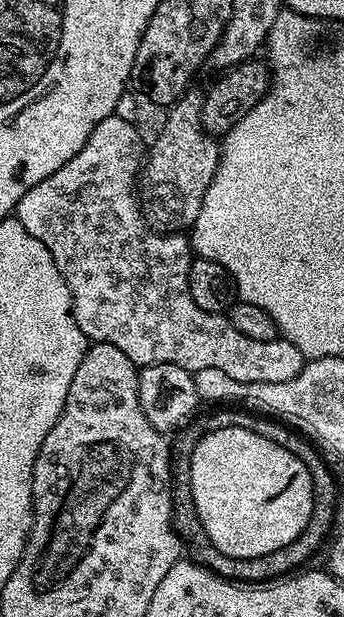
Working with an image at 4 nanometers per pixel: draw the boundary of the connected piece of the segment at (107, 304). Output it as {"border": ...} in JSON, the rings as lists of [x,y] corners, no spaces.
{"border":[[[115,114],[104,118],[104,122],[100,122],[100,126],[96,126],[96,130],[92,130],[88,142],[80,150],[80,154],[76,154],[76,158],[64,162],[64,166],[60,166],[60,170],[56,170],[56,174],[48,174],[48,178],[44,178],[44,182],[36,182],[36,186],[32,186],[32,190],[28,190],[24,194],[24,198],[20,198],[16,209],[16,219],[20,222],[20,226],[24,226],[24,230],[28,230],[28,234],[32,234],[32,238],[37,238],[38,241],[44,242],[44,246],[48,246],[48,254],[52,254],[52,262],[56,262],[56,270],[60,270],[70,291],[76,326],[80,326],[87,341],[116,346],[120,350],[124,350],[124,354],[128,354],[128,358],[139,366],[171,364],[193,373],[215,368],[216,370],[224,370],[224,374],[228,374],[228,378],[236,378],[236,382],[248,382],[249,384],[252,382],[288,382],[288,378],[296,378],[296,374],[300,374],[302,369],[304,357],[300,354],[300,350],[296,350],[296,346],[292,346],[292,342],[281,338],[268,342],[256,342],[256,338],[248,338],[245,334],[240,334],[240,330],[236,330],[236,326],[232,326],[229,315],[200,310],[200,306],[196,306],[196,302],[192,302],[192,294],[188,290],[188,270],[192,259],[192,245],[185,235],[152,228],[146,217],[143,216],[136,191],[136,181],[139,179],[143,163],[144,144],[142,148],[142,136],[138,133],[137,126],[132,121],[125,120],[121,114]]]}

